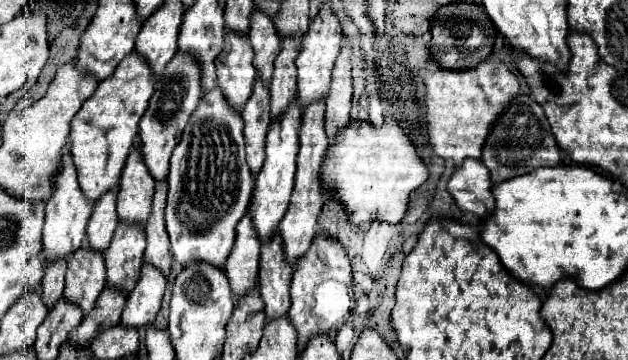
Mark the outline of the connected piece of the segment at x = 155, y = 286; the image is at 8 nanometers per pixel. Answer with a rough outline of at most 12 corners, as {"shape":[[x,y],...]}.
{"shape":[[142,265],[140,281],[126,299],[124,327],[154,321],[166,277]]}

